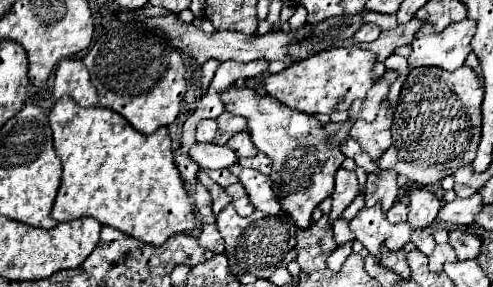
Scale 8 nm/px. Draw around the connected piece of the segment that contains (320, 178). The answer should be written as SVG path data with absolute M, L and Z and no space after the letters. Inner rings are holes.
M385 69L381 81L377 81L365 99L356 99L348 110L349 119L341 125L335 123L319 123L313 115L305 115L301 111L293 111L279 103L269 95L259 95L253 89L237 89L231 87L221 99L225 109L235 115L243 115L247 119L249 135L255 147L265 153L273 161L271 181L277 199L283 203L283 211L297 223L297 227L307 229L311 225L313 209L333 193L335 185L335 171L343 163L343 155L337 149L337 143L349 135L349 129L356 120L372 122L375 120L381 101L387 97L391 83L399 77L397 71ZM331 145L331 149L329 149Z

